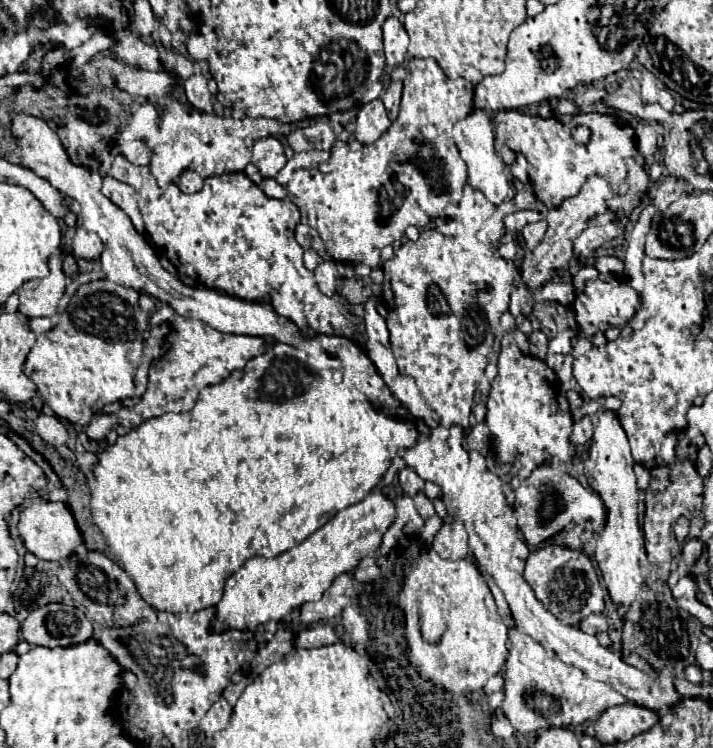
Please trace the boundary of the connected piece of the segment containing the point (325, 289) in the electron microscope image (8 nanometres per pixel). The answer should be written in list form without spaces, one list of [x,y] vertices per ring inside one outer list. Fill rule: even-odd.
[[[322,260],[314,268],[312,278],[314,278],[318,290],[324,296],[328,296],[328,298],[332,298],[338,292],[338,288],[340,288],[340,274],[338,274],[338,270],[336,270],[336,266],[334,266],[332,260]]]

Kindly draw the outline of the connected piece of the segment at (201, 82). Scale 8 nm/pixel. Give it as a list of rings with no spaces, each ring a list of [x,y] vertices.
[[[194,74],[184,82],[184,94],[186,100],[208,100],[208,78],[204,74]]]

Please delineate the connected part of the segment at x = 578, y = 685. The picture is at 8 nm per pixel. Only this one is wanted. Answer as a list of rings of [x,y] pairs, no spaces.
[[[518,632],[518,644],[510,646],[502,668],[502,712],[520,732],[536,732],[548,726],[578,726],[596,718],[604,708],[624,704],[626,698],[604,682],[594,682],[586,674],[562,662],[557,656],[547,655],[546,650],[530,636]]]

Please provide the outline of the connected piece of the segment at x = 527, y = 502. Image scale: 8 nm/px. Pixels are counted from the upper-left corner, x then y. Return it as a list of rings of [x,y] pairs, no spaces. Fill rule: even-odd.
[[[538,464],[538,468],[522,480],[516,490],[514,516],[516,528],[528,546],[540,546],[568,524],[582,524],[600,516],[602,506],[598,496],[576,478],[572,478],[562,464]]]

